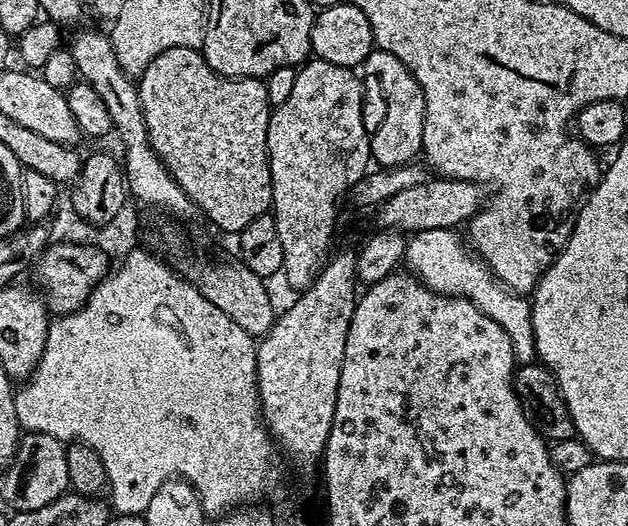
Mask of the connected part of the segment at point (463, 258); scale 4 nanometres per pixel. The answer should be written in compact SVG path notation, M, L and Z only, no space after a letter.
M452 228L412 233L405 245L404 263L408 271L416 274L421 283L433 292L442 292L445 296L463 296L479 306L479 310L483 310L487 318L495 318L495 322L499 322L499 326L507 330L507 338L511 338L514 361L518 365L534 363L537 360L537 347L531 322L533 310L530 301L522 293L505 287L481 261L481 257L470 251L466 241L462 237L461 241L457 235Z

